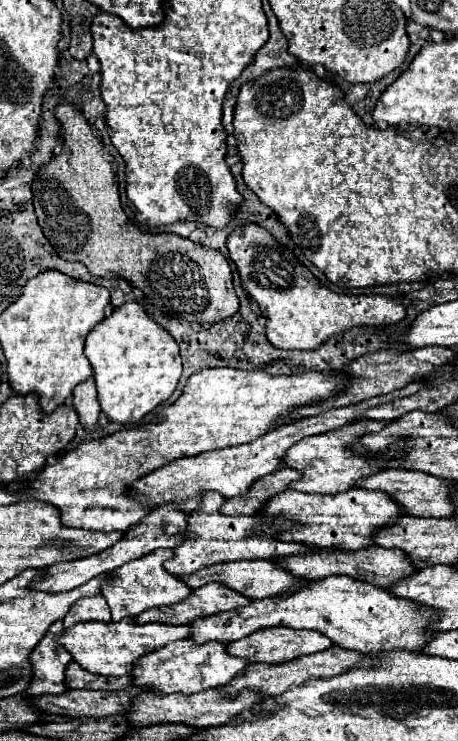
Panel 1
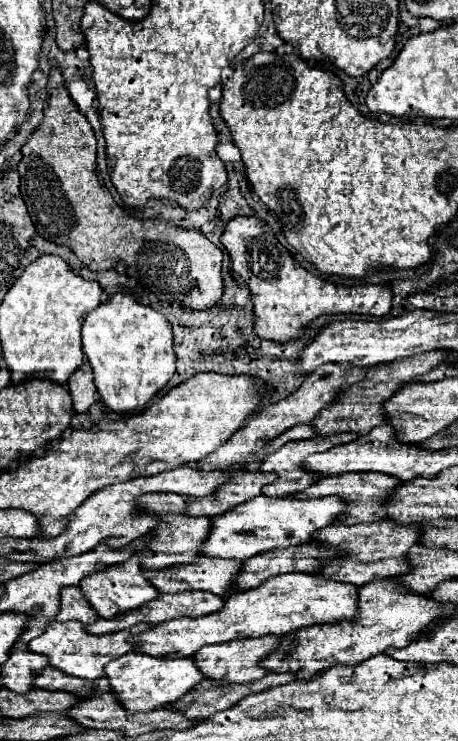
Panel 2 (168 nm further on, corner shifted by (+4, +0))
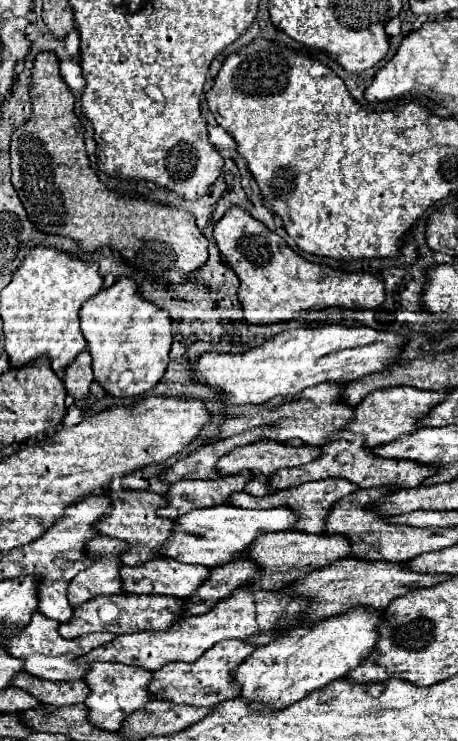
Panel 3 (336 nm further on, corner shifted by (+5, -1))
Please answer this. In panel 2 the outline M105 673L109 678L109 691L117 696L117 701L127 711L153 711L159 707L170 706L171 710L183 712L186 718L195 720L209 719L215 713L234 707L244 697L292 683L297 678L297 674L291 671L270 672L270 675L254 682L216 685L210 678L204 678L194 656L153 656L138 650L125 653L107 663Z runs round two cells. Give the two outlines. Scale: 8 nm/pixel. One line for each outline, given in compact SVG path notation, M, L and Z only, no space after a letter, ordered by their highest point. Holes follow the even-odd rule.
M138 650L125 653L107 663L105 673L109 678L109 691L117 696L117 701L124 709L131 712L153 711L159 707L170 706L182 699L192 687L205 681L194 656L153 656Z
M291 671L270 672L270 675L265 675L262 679L254 682L229 683L229 685L216 685L210 678L205 678L205 681L192 687L190 692L186 693L182 699L170 704L170 707L171 710L186 714L186 718L205 720L215 713L234 707L244 697L266 691L272 687L292 683L296 678L297 674Z

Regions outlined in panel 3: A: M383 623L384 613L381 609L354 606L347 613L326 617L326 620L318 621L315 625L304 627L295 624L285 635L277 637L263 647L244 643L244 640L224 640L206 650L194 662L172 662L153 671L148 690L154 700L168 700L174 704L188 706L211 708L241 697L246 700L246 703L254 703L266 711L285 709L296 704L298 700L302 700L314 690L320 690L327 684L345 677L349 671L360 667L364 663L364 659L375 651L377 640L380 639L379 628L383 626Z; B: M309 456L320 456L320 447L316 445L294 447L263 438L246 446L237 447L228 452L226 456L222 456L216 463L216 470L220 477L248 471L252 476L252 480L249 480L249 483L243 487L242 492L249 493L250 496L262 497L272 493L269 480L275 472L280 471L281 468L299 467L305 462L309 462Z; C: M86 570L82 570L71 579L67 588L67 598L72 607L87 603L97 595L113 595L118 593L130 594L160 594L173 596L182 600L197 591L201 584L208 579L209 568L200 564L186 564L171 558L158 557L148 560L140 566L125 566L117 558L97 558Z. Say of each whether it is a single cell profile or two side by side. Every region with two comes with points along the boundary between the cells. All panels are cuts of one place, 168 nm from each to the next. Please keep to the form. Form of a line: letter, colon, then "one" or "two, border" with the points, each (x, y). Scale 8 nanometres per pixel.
A: two, border (256, 647), (231, 672), (231, 677), (239, 688), (240, 696)
B: one
C: two, border (122, 565), (119, 568), (119, 575), (124, 592)

